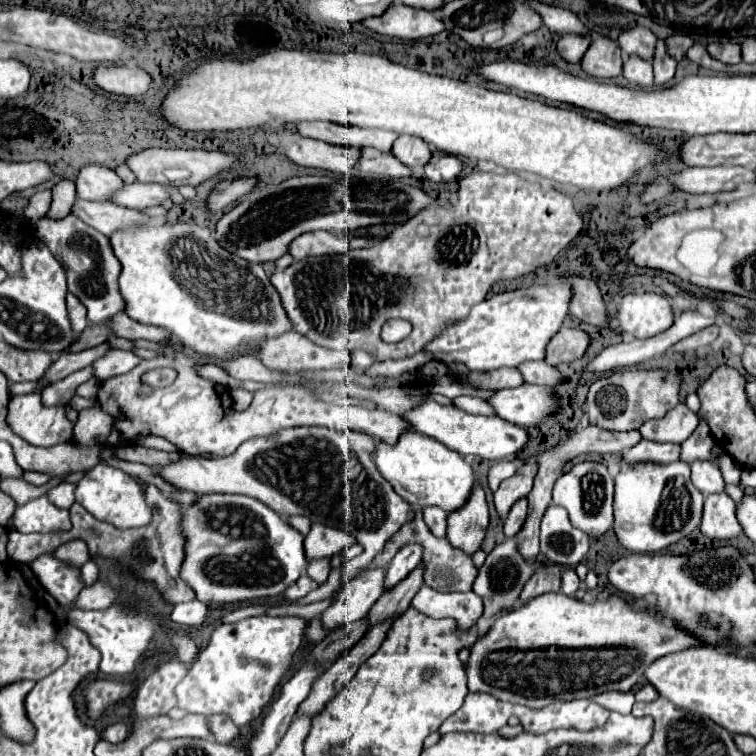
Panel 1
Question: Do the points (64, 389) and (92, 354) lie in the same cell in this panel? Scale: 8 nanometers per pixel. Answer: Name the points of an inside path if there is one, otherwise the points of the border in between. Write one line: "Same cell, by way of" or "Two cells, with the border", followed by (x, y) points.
Two cells, with the border (41, 389), (46, 388), (49, 384), (63, 380), (63, 378), (73, 374), (73, 372), (77, 372), (77, 370), (92, 366)

